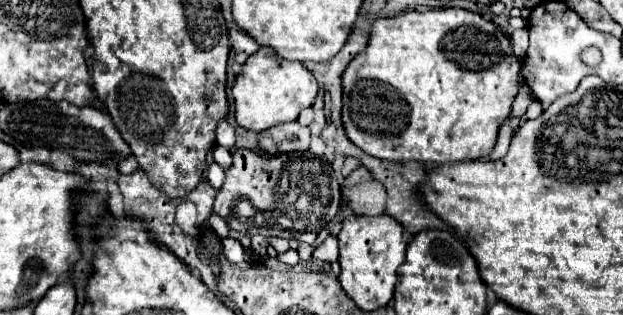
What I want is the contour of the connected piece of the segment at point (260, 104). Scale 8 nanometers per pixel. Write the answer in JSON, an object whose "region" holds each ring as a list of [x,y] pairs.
{"region":[[[261,47],[245,61],[233,83],[231,95],[235,99],[237,125],[247,131],[261,133],[277,123],[295,121],[305,107],[313,105],[317,97],[317,81],[311,77],[311,71],[307,71],[303,63],[283,61],[273,49]]]}

